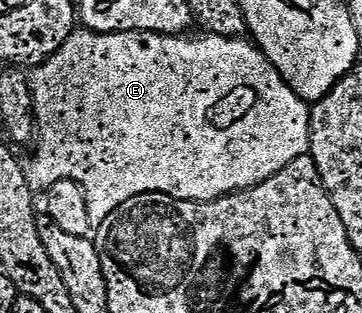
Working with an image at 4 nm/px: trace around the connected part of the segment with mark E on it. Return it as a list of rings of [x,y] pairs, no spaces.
[[[75,30],[67,38],[67,42],[57,44],[55,50],[57,53],[46,55],[42,64],[36,65],[32,69],[31,75],[28,77],[29,89],[33,91],[33,114],[35,117],[35,149],[37,148],[37,157],[33,160],[33,165],[27,168],[27,181],[30,189],[48,190],[55,182],[63,182],[64,180],[74,180],[80,186],[85,198],[87,200],[87,218],[89,219],[90,229],[96,228],[104,222],[107,214],[111,214],[121,204],[126,204],[131,198],[142,196],[148,192],[158,192],[159,194],[167,194],[173,200],[218,200],[220,196],[227,196],[234,192],[242,192],[244,188],[251,188],[253,185],[263,182],[274,176],[277,171],[283,166],[287,166],[295,158],[306,155],[309,150],[309,114],[311,111],[310,105],[302,100],[291,90],[291,86],[285,84],[283,79],[277,72],[277,67],[270,62],[268,58],[261,53],[261,49],[257,47],[256,43],[250,42],[245,38],[234,38],[231,36],[210,36],[208,34],[201,34],[198,40],[188,40],[188,35],[182,34],[180,36],[165,36],[162,32],[90,32],[88,30]]]

